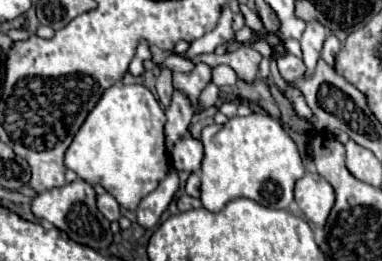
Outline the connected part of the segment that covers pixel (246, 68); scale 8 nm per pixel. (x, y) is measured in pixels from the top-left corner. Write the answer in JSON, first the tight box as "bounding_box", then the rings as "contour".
{"bounding_box":[199,47,261,83],"contour":[[[239,47],[231,53],[225,53],[225,55],[215,55],[215,53],[209,53],[209,55],[199,55],[199,61],[201,63],[207,63],[209,67],[217,67],[221,63],[229,65],[237,77],[245,83],[255,83],[255,79],[259,77],[259,63],[261,63],[261,53],[255,51],[253,47]]]}

